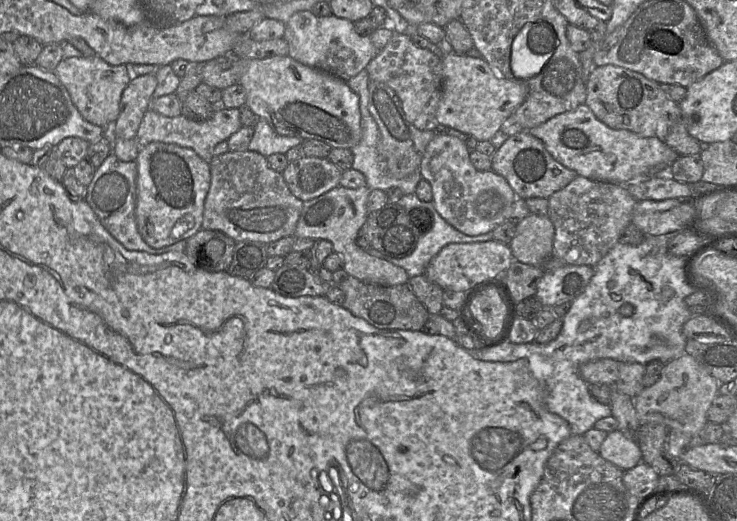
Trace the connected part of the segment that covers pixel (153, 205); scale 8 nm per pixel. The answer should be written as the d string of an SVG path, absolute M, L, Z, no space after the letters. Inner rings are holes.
M151 142L141 147L137 158L135 217L143 240L153 248L163 248L186 240L202 229L203 210L210 188L210 164L191 148L177 144Z

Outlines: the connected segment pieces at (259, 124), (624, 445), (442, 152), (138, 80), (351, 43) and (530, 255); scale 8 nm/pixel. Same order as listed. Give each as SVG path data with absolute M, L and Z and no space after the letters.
M257 118L248 150L268 157L274 153L286 154L289 149L300 145L301 142L302 139L298 137L279 135L264 119Z
M619 430L608 433L598 453L623 471L642 462L642 453L637 441L628 439Z
M436 133L425 149L419 171L432 187L432 203L440 216L463 234L476 236L492 232L508 221L516 194L508 182L493 170L477 170L469 154L470 150L459 138Z
M155 73L135 76L123 90L119 115L111 127L113 138L135 139L140 123L150 108L157 86Z
M298 11L284 25L283 39L288 43L291 58L344 81L365 69L376 55L369 36L358 34L353 22L333 14L318 17L311 11Z
M530 213L516 225L515 236L509 244L514 260L535 267L542 267L553 256L555 228L548 216Z

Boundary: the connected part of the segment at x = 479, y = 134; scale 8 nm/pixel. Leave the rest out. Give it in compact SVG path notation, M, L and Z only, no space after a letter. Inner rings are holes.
M442 55L442 95L436 118L440 126L473 136L478 142L491 141L502 123L525 101L525 82L513 82L499 75L480 55Z

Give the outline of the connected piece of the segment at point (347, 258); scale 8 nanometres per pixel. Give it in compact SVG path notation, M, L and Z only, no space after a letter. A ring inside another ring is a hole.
M337 186L317 198L305 201L294 236L330 241L333 251L342 257L344 262L343 269L347 274L363 282L381 286L406 284L409 276L405 269L369 255L356 244L357 233L368 218L367 200L370 191L368 186L357 189Z

